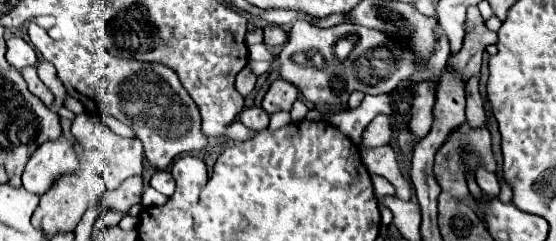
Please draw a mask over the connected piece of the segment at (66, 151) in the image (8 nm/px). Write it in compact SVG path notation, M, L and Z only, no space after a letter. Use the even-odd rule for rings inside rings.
M60 137L56 141L42 143L34 151L34 155L30 157L24 169L22 183L28 191L36 195L44 195L60 175L66 175L72 171L80 171L78 155L74 151L72 141L68 141L66 137Z

